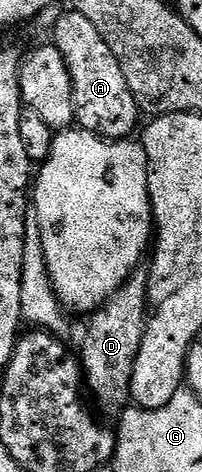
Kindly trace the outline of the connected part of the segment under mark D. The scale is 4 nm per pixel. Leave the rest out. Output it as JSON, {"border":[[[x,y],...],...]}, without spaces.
{"border":[[[140,267],[132,273],[120,289],[117,290],[103,304],[101,309],[90,314],[87,325],[87,334],[83,337],[83,349],[81,348],[81,360],[83,363],[83,375],[86,388],[107,409],[122,410],[132,400],[131,380],[133,379],[133,367],[137,363],[137,355],[141,351],[143,336],[147,330],[147,318],[149,316],[149,300],[147,298],[147,276],[148,270]]]}

